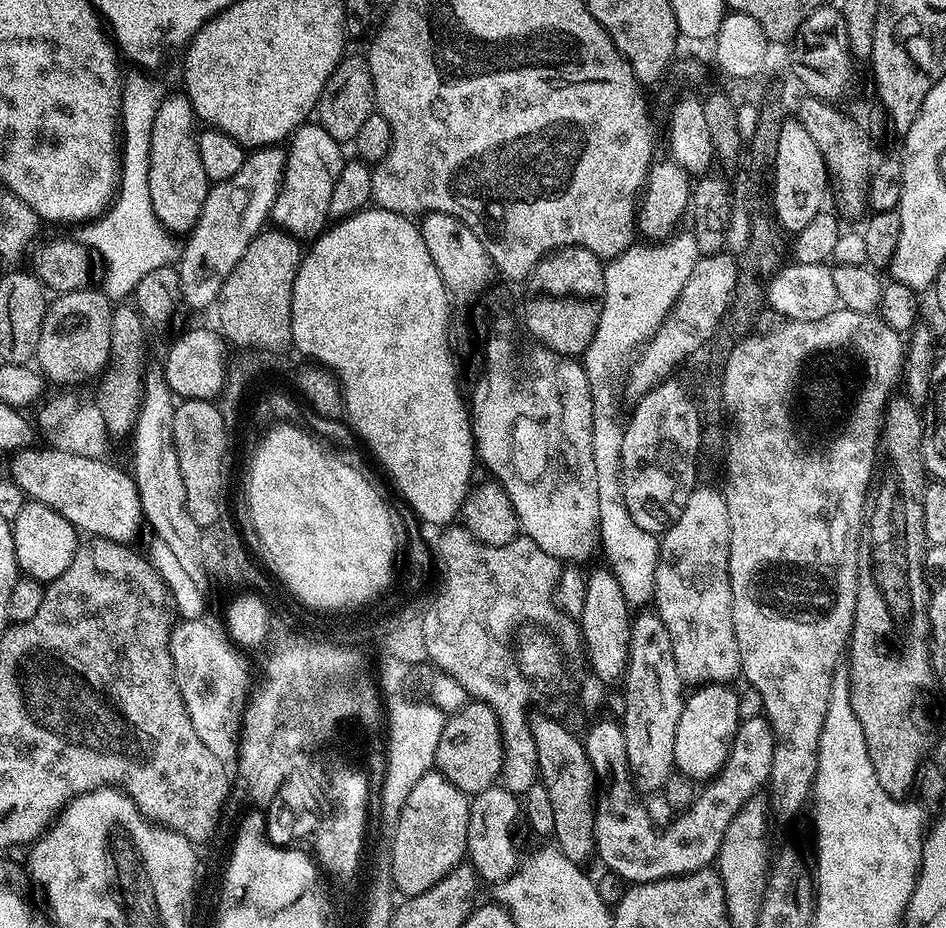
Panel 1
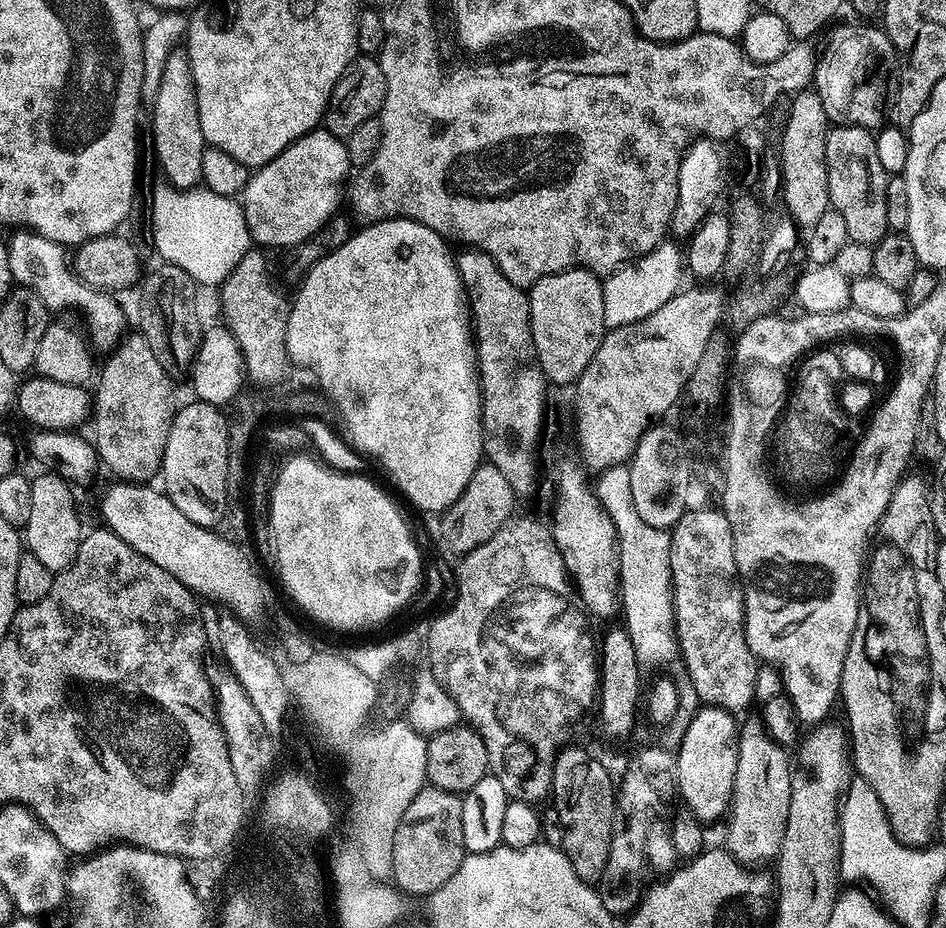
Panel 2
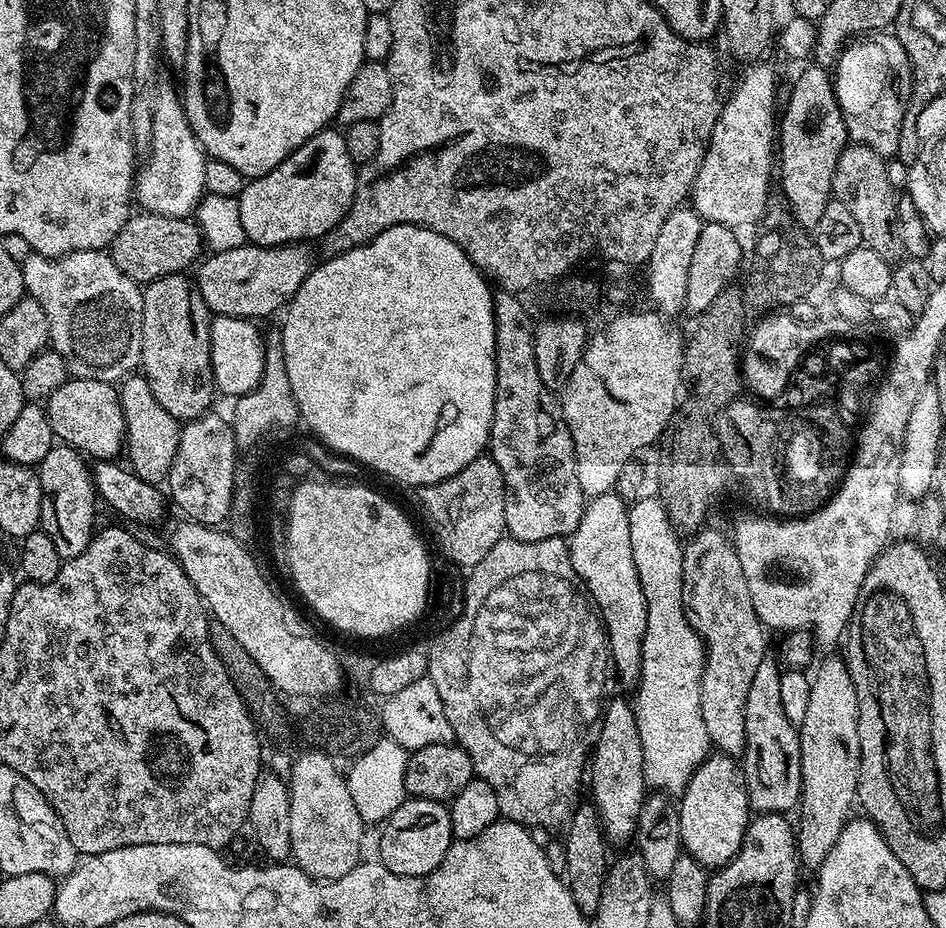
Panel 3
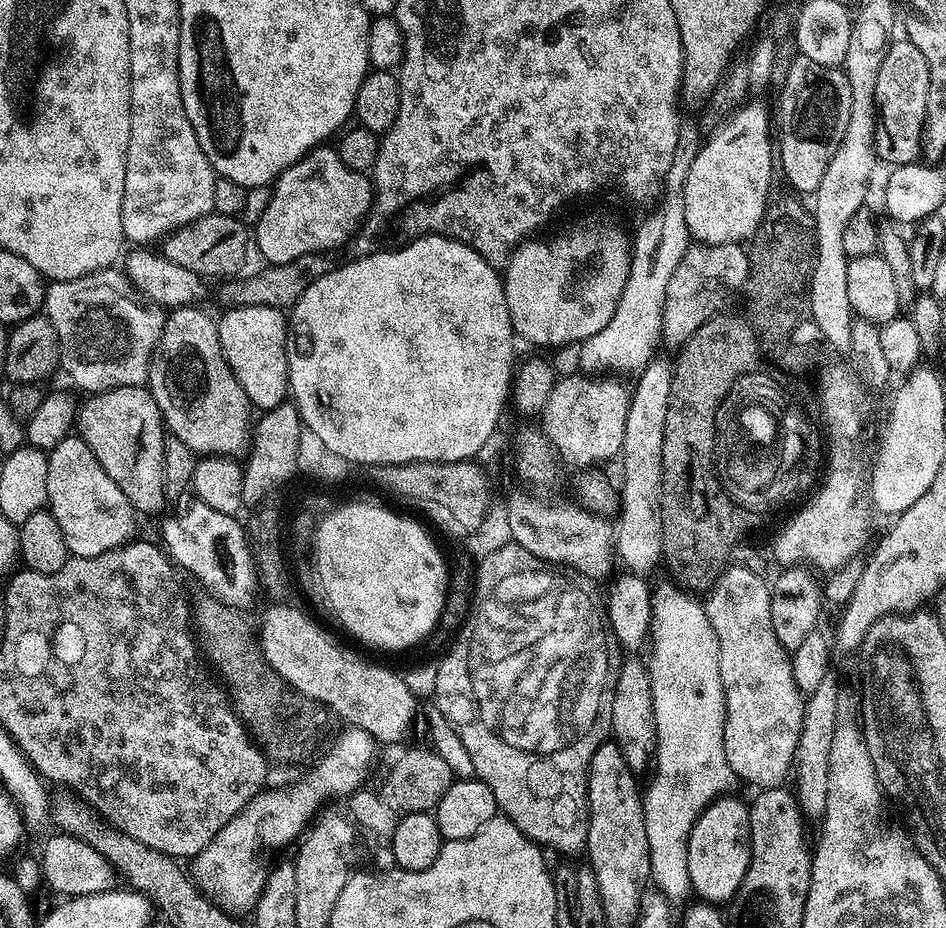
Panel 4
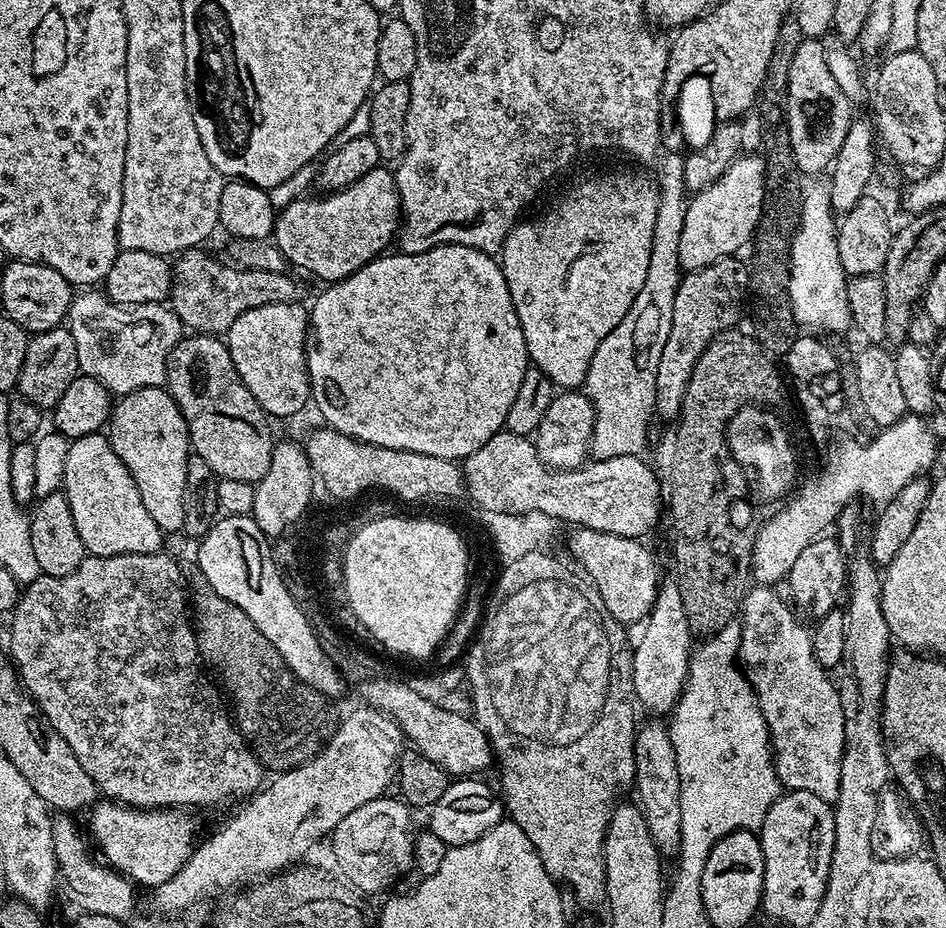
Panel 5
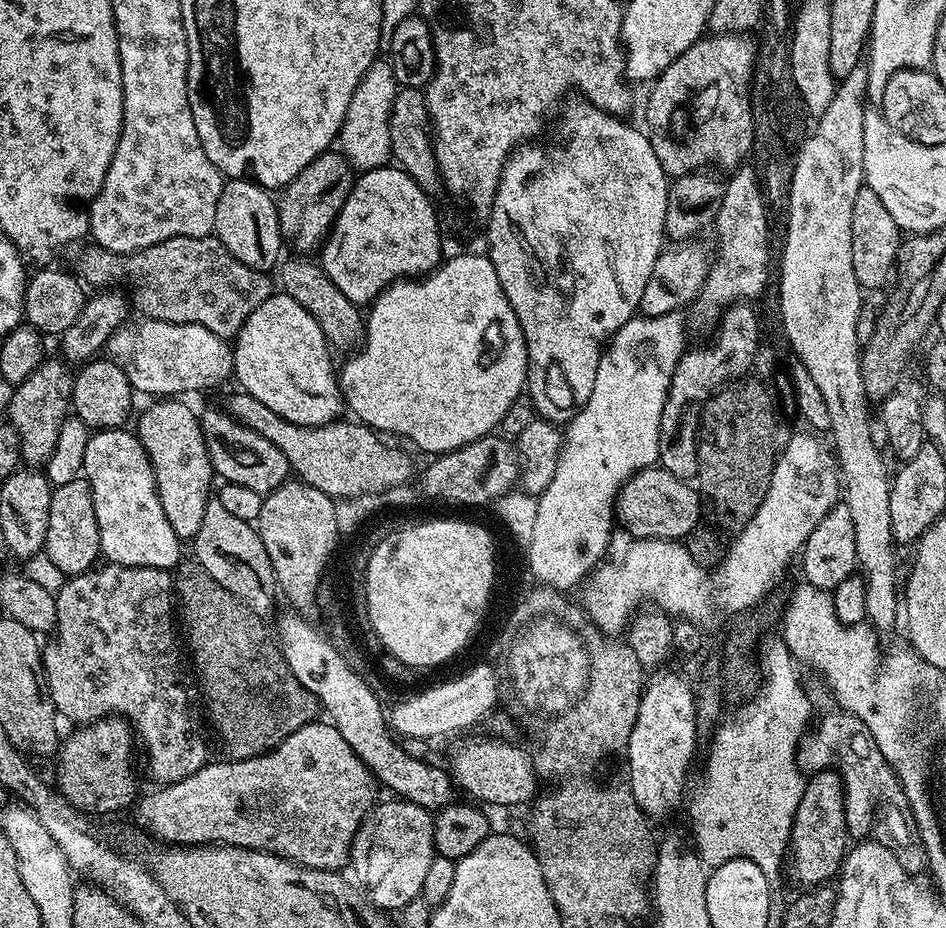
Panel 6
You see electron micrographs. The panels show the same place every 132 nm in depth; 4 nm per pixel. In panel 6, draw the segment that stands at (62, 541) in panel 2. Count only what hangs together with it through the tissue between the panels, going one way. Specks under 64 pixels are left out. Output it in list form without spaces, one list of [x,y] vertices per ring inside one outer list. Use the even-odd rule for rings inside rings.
[[[124,428],[93,431],[86,442],[82,476],[94,498],[104,560],[122,566],[175,569],[182,559],[182,542],[166,522],[156,493],[154,470],[140,439]]]

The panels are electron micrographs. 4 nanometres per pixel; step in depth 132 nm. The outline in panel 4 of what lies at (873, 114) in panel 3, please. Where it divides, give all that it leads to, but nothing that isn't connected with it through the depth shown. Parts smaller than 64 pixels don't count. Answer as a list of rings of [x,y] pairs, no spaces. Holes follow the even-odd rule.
[[[900,38],[888,45],[888,52],[882,59],[881,70],[878,72],[876,95],[876,159],[888,163],[915,164],[920,157],[920,135],[924,129],[926,118],[926,97],[930,95],[930,66],[926,58],[922,58],[922,50],[914,46],[907,38]]]

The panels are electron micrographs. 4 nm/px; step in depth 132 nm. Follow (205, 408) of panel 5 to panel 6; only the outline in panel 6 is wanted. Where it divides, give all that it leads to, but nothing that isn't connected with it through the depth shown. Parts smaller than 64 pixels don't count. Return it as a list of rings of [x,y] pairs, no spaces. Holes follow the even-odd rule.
[[[208,408],[204,413],[201,411],[198,419],[212,471],[221,481],[247,486],[250,490],[267,494],[289,479],[290,469],[286,458],[282,450],[274,446],[274,442],[266,442],[262,434],[254,434],[254,430],[242,426],[230,413],[216,408]]]

